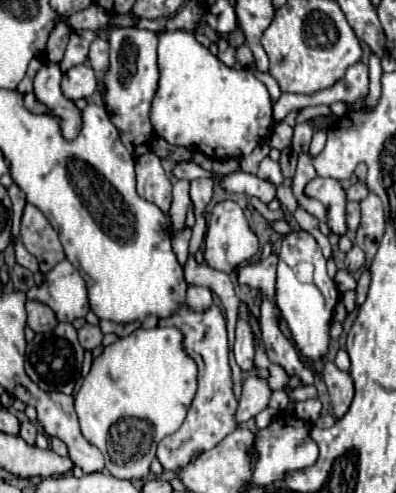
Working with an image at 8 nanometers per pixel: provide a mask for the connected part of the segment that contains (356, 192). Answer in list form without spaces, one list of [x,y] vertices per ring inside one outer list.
[[[353,183],[349,189],[347,189],[347,199],[349,201],[361,201],[361,199],[365,199],[367,197],[367,193],[369,193],[369,189],[363,185],[363,183]]]

